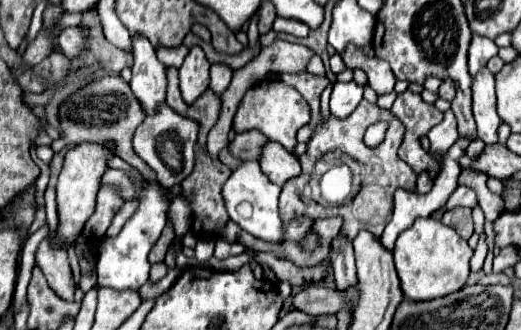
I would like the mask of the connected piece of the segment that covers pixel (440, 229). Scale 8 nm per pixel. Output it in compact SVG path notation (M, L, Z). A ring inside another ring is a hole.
M419 217L413 221L413 227L405 229L397 237L393 255L403 293L413 301L427 301L445 297L465 285L469 277L469 259L473 255L473 249L453 227L431 217Z

